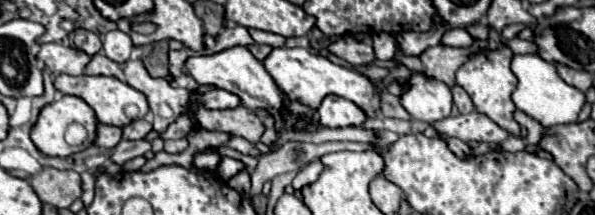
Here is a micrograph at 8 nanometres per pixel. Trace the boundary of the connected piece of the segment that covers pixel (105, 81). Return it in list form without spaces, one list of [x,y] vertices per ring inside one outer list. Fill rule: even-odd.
[[[57,75],[55,81],[53,81],[55,89],[61,91],[63,95],[75,95],[75,97],[81,97],[93,111],[95,111],[95,117],[99,123],[107,123],[107,125],[115,125],[115,127],[121,127],[121,125],[127,125],[131,119],[125,115],[125,107],[127,105],[135,105],[139,109],[137,113],[137,119],[143,119],[149,111],[149,103],[145,99],[145,95],[137,89],[133,89],[131,85],[119,81],[117,77],[105,77],[105,75],[77,75],[77,77],[71,77],[71,75]]]

